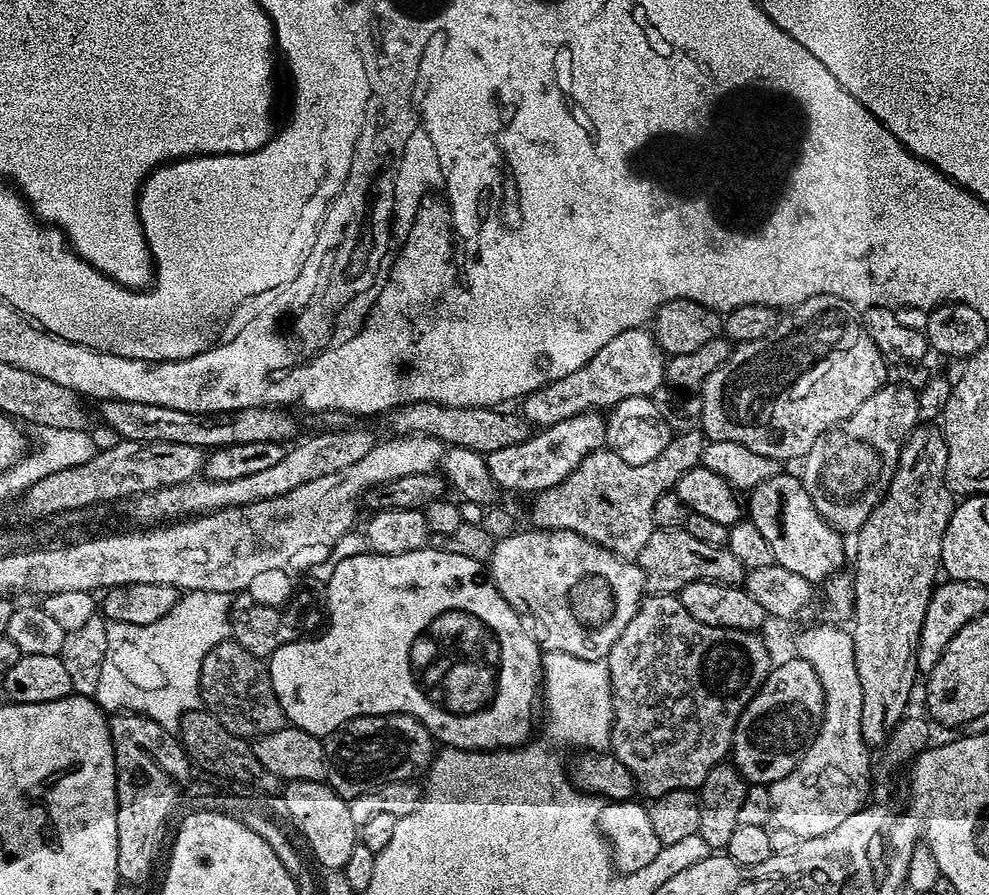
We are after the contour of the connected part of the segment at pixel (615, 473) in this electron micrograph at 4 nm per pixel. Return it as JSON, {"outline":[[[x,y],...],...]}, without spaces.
{"outline":[[[703,431],[681,432],[673,435],[670,446],[666,446],[666,450],[662,450],[662,454],[658,454],[658,458],[654,458],[650,462],[642,462],[642,466],[630,466],[630,462],[622,462],[622,458],[618,458],[618,454],[614,454],[610,450],[592,452],[564,481],[550,486],[533,499],[536,501],[532,504],[531,527],[549,532],[566,530],[602,546],[616,556],[639,557],[642,546],[646,546],[646,542],[650,542],[654,531],[652,523],[654,502],[658,502],[658,498],[662,498],[662,494],[673,491],[678,478],[682,474],[686,474],[686,470],[700,464],[705,443],[706,437]]]}

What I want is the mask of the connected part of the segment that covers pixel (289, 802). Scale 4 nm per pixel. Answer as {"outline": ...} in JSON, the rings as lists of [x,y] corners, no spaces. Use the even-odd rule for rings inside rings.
{"outline":[[[294,780],[282,788],[284,808],[292,824],[304,835],[310,851],[324,870],[343,870],[358,843],[358,825],[350,818],[350,806],[343,796],[318,780]]]}

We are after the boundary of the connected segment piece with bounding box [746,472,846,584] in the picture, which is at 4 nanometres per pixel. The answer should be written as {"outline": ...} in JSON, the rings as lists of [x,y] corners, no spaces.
{"outline":[[[781,472],[771,476],[766,482],[751,489],[749,496],[749,500],[746,500],[747,517],[769,543],[776,564],[813,584],[823,583],[843,569],[845,539],[821,518],[813,500],[806,494],[803,481],[797,475],[794,477]]]}

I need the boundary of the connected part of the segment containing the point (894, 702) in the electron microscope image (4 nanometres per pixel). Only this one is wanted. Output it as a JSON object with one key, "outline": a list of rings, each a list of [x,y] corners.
{"outline":[[[924,422],[913,428],[904,440],[892,481],[876,508],[855,533],[856,565],[850,569],[854,586],[854,606],[850,631],[854,642],[854,666],[862,688],[862,738],[869,749],[876,750],[888,741],[888,736],[909,711],[908,699],[916,684],[916,647],[922,634],[922,618],[930,606],[932,590],[938,583],[936,571],[941,571],[942,538],[952,517],[954,494],[944,480],[948,447],[943,431],[935,423]]]}

